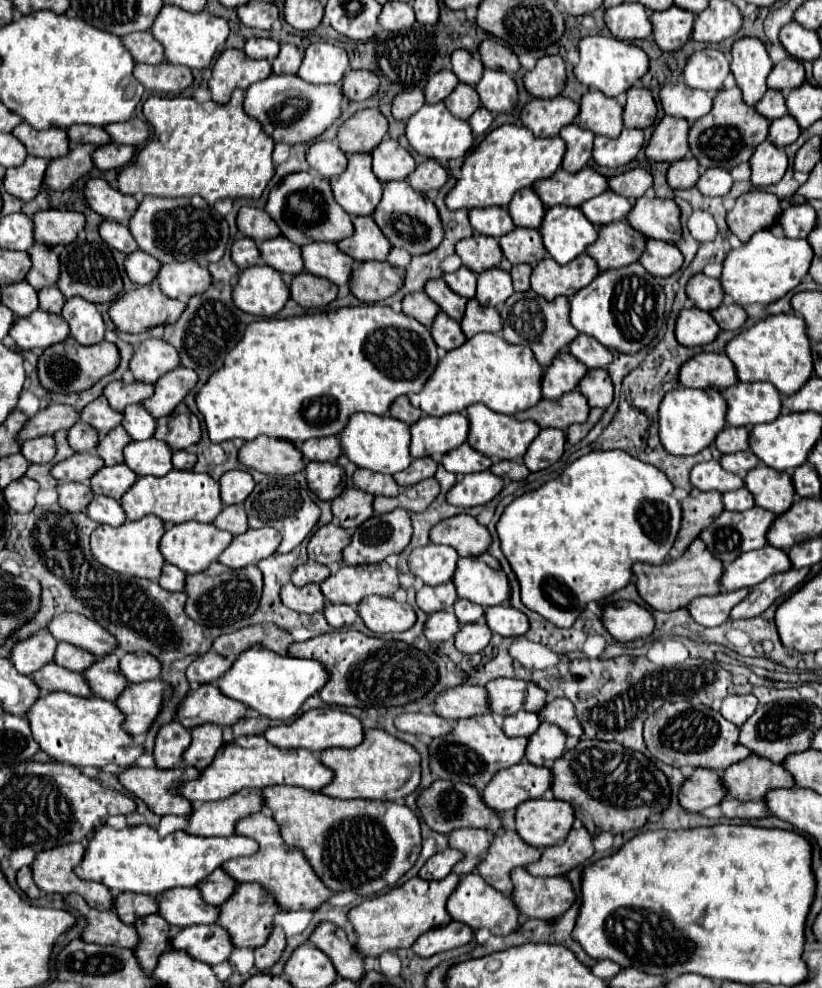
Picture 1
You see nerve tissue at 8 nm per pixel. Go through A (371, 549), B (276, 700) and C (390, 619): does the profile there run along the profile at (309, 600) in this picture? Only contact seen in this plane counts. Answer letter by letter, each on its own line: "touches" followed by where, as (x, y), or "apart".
A: apart
B: apart
C: apart

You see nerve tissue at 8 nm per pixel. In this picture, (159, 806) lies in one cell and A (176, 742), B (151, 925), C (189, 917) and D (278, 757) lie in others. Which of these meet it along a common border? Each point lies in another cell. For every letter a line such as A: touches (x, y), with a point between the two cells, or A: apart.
A: touches (167, 768)
B: apart
C: apart
D: touches (183, 795)

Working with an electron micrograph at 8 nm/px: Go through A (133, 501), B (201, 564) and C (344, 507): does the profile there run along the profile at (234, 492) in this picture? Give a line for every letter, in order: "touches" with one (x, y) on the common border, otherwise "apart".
A: touches (219, 493)
B: apart
C: apart

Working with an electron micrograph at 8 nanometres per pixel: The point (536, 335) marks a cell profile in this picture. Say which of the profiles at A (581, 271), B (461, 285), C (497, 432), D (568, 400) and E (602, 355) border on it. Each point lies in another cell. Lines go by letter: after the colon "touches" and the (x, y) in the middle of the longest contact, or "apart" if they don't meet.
A: touches (547, 299)
B: apart
C: apart
D: apart
E: touches (572, 341)

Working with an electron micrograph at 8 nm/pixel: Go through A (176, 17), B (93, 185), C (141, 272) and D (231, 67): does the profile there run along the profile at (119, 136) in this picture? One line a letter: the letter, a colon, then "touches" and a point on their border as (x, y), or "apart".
A: apart
B: apart
C: apart
D: apart

